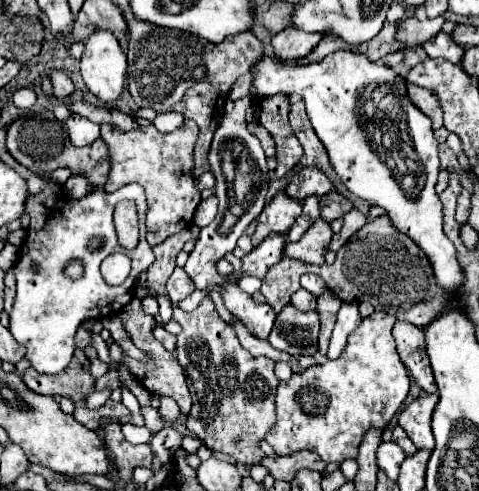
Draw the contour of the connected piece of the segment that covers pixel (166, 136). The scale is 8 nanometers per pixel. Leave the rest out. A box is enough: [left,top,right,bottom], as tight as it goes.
[102,119,200,245]

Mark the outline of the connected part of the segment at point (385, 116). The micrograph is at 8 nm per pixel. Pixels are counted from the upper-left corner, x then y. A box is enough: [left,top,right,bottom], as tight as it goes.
[250,51,448,241]

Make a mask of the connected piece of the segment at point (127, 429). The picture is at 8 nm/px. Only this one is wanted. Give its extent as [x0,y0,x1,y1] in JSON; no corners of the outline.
[122,425,150,443]

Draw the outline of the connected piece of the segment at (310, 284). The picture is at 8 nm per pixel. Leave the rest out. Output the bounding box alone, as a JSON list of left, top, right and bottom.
[300,273,326,297]

